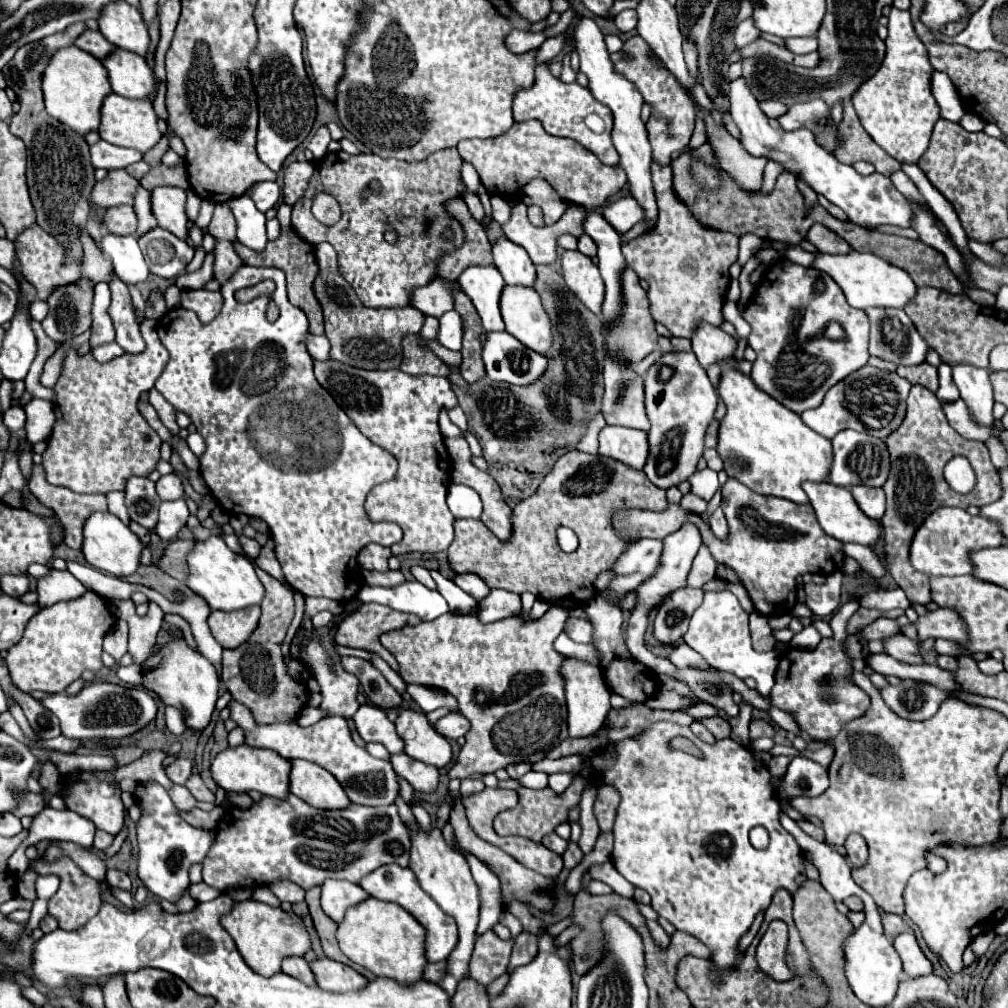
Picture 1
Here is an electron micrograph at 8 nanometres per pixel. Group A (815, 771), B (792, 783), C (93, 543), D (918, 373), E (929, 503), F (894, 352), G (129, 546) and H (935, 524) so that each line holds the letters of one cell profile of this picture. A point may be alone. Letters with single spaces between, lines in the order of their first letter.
A B
C G
D
E
F
H

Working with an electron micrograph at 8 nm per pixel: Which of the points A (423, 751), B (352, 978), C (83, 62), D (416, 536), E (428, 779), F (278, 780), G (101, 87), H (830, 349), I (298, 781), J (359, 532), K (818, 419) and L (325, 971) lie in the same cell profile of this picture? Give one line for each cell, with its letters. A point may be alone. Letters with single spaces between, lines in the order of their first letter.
A
B L
C G
D
E
F
H
I
J
K

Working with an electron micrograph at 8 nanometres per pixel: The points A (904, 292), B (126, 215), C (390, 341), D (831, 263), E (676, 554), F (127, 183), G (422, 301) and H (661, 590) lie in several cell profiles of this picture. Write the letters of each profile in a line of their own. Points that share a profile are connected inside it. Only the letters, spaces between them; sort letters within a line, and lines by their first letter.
A D
B
C
E H
F
G

